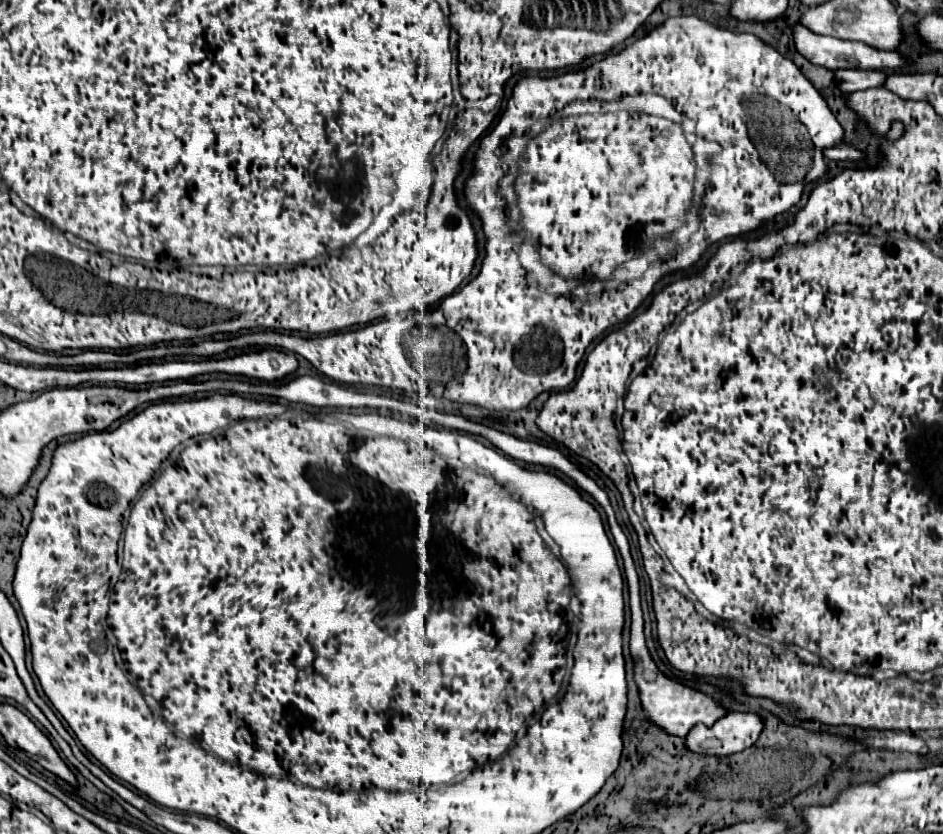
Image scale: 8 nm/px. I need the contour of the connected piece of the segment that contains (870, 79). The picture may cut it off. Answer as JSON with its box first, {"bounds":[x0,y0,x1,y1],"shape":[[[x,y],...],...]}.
{"bounds":[835,70,887,92],"shape":[[[837,70],[835,78],[839,78],[839,88],[843,92],[857,92],[883,86],[887,74],[881,70]]]}

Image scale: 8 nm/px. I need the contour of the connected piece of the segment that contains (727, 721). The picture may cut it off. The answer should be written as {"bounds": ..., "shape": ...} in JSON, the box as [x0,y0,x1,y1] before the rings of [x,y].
{"bounds":[685,712,765,756],"shape":[[[731,712],[719,718],[711,728],[695,726],[685,742],[691,752],[729,756],[751,748],[761,736],[765,722],[759,714],[753,712]]]}

